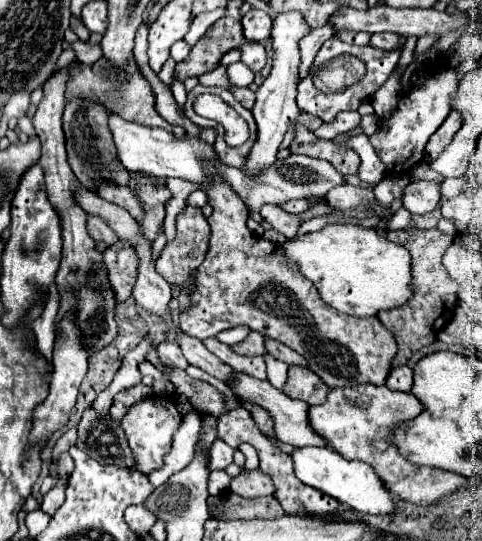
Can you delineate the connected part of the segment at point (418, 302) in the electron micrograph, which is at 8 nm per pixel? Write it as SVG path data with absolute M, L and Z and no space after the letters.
M394 230L386 232L388 240L394 240L410 250L412 254L412 280L416 286L416 292L410 300L410 304L404 304L402 308L394 308L390 312L380 312L380 322L394 334L398 342L398 354L394 358L394 366L404 366L408 358L418 352L420 348L436 342L438 330L448 322L448 306L444 300L444 292L452 292L456 288L456 282L448 276L446 268L442 266L442 256L446 248L452 244L454 236L444 234L440 230Z

